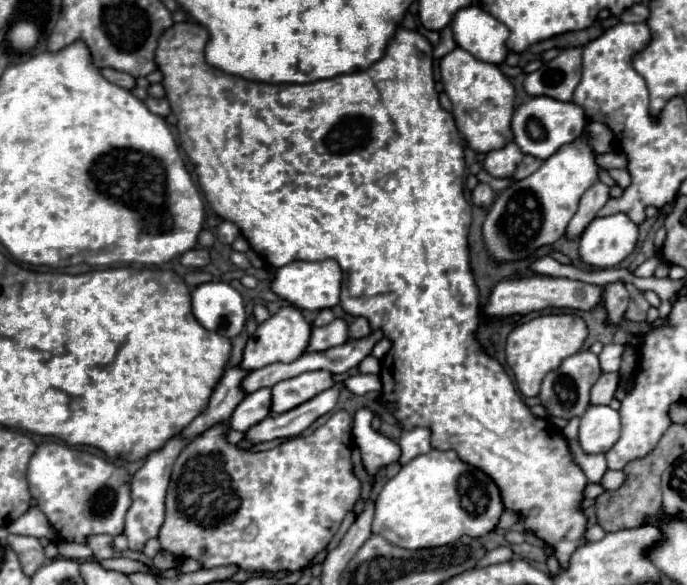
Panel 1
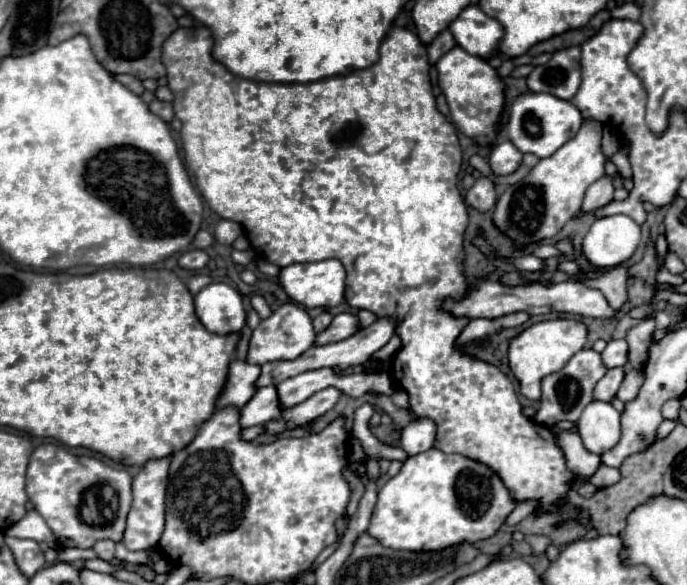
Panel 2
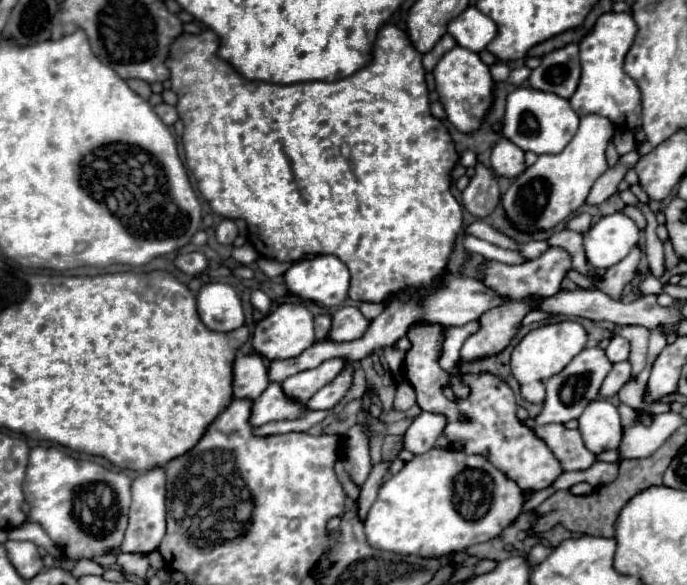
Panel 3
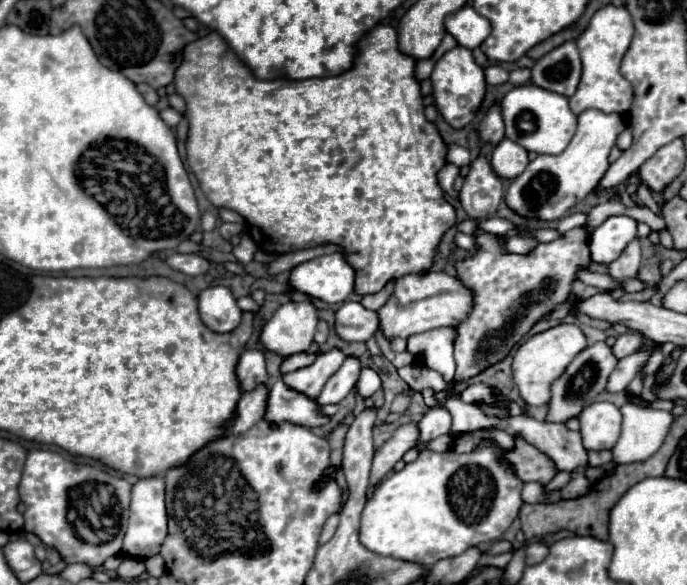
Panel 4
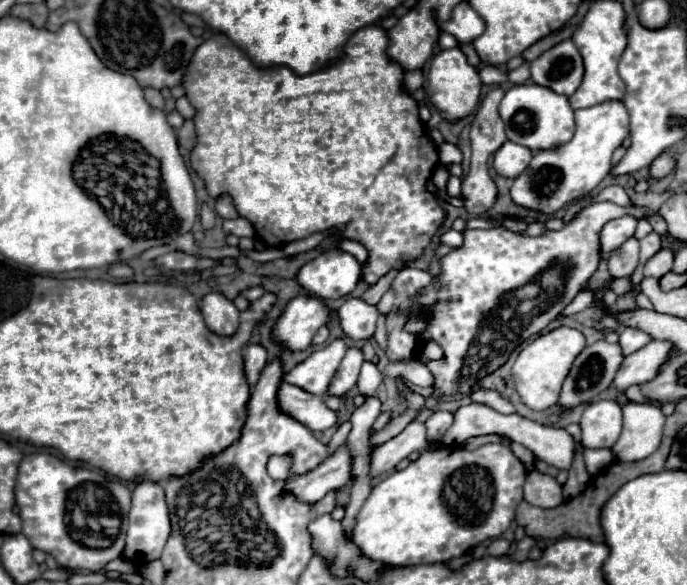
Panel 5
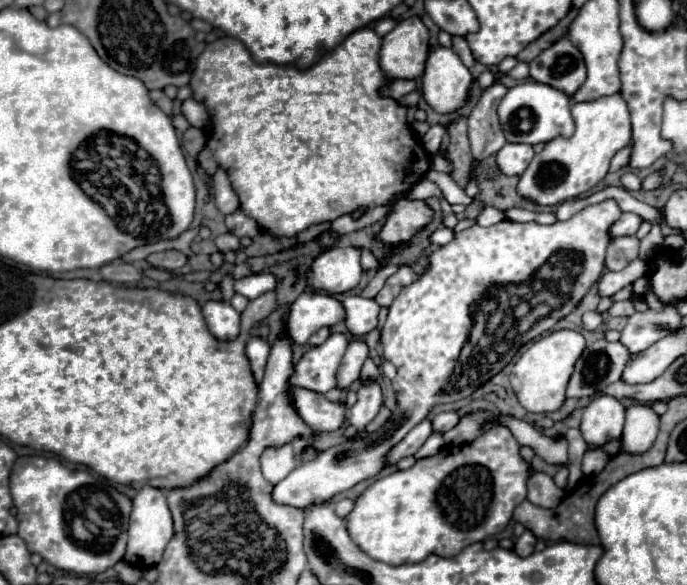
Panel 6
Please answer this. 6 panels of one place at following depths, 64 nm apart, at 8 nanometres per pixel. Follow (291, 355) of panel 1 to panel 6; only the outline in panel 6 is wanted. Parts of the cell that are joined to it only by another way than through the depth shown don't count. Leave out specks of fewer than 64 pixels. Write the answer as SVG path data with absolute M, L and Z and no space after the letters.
M304 292L290 304L286 334L294 344L304 346L322 326L330 328L340 320L344 320L344 310L336 298L324 292Z

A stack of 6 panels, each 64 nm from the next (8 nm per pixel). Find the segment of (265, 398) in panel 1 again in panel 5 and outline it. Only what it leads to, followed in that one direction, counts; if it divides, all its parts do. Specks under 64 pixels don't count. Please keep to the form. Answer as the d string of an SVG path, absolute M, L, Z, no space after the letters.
M280 382L276 392L276 406L282 414L292 416L310 430L326 430L338 422L336 412L326 408L322 398L308 394L288 382Z

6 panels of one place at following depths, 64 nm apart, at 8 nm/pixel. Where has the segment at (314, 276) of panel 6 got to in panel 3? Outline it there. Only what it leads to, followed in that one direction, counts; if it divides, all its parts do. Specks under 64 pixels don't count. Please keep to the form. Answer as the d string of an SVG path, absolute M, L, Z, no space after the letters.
M316 256L292 264L284 274L284 282L288 290L302 300L340 306L348 296L350 274L336 256Z

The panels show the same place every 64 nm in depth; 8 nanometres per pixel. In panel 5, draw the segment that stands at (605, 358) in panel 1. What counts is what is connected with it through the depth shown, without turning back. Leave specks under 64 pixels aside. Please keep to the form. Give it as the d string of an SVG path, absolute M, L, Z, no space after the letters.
M624 328L622 334L620 334L620 348L622 348L622 354L628 356L640 348L644 348L652 338L648 334L644 334L642 330L636 330L636 328Z

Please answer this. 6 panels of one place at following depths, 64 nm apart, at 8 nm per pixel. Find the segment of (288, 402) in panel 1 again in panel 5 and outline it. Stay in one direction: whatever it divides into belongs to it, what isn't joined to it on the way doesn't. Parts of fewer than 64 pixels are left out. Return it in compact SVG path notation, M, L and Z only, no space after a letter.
M334 340L324 350L318 350L312 356L308 356L304 362L296 364L284 376L284 380L288 384L294 384L294 386L314 394L314 396L322 396L326 392L334 372L338 370L344 354L346 354L344 342Z

